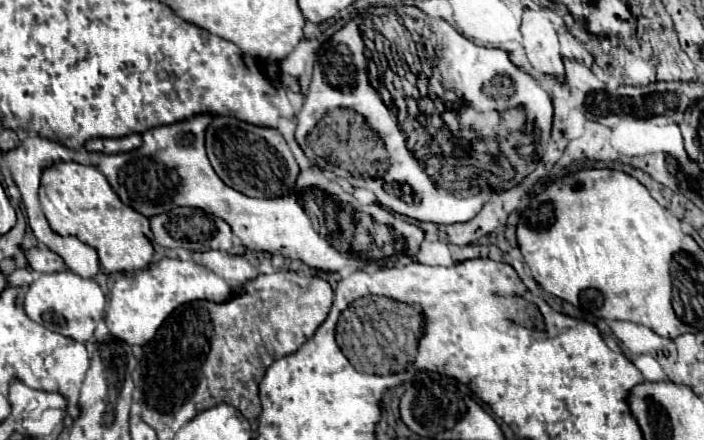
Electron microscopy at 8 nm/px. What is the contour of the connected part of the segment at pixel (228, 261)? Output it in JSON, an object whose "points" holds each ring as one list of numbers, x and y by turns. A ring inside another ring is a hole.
{"points":[[199,251,193,253,193,259,231,285,245,285,245,281,251,281,259,275,253,263,243,255,229,255,225,251]]}

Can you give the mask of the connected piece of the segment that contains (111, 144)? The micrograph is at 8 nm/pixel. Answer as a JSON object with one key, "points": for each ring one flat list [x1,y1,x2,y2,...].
{"points":[[133,133,129,137,117,137,117,139,93,139,85,143,87,151,101,151,101,153,125,153,141,145,141,135]]}

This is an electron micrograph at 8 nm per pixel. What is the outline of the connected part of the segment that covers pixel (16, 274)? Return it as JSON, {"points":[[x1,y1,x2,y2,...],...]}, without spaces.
{"points":[[15,269,13,273,7,275,7,283,9,285,29,285,33,281,33,275,29,269]]}

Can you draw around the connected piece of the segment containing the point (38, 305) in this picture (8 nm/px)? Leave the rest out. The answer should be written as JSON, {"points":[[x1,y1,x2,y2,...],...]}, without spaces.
{"points":[[71,271,39,275,25,293,25,315,49,331,61,333,73,341,89,341,93,337,95,325,105,315,105,295,93,279,83,279]]}

